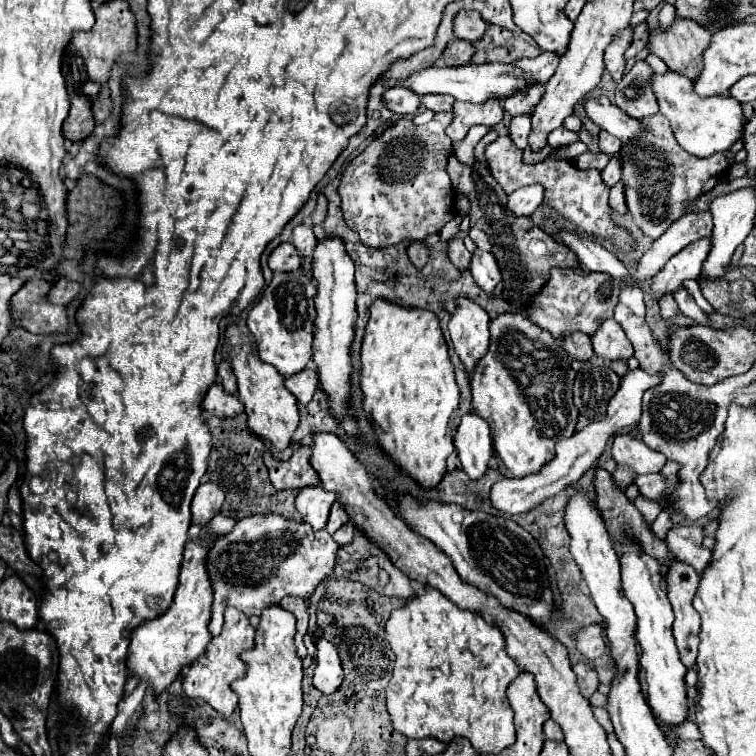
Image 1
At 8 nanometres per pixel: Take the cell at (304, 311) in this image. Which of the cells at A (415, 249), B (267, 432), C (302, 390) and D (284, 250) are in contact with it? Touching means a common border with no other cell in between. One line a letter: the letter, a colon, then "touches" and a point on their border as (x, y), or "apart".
A: apart
B: touches (258, 355)
C: touches (296, 373)
D: touches (287, 271)

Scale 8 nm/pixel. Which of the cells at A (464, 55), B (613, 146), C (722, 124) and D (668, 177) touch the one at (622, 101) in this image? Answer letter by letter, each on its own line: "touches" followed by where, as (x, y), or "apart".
A: apart
B: apart
C: touches (653, 93)
D: touches (649, 116)

